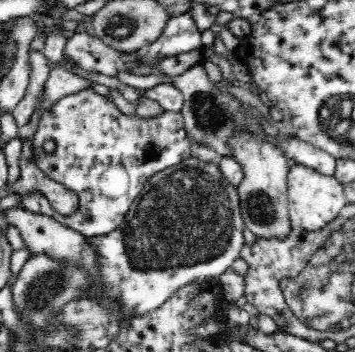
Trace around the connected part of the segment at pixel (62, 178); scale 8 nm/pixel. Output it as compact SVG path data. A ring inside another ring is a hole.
M91 88L54 101L48 114L42 110L37 132L31 140L34 167L44 176L77 192L79 205L71 216L61 216L54 212L40 190L30 189L27 193L18 193L17 207L55 219L87 237L106 236L117 230L132 201L140 194L144 181L190 158L193 150L180 113L164 111L152 118L124 114L109 98L96 94ZM49 138L56 141L52 154L43 150L43 143Z

